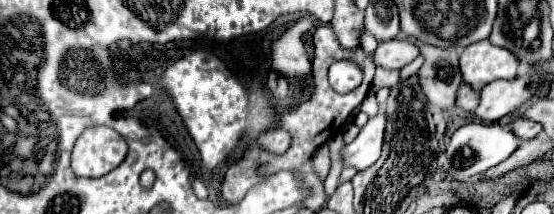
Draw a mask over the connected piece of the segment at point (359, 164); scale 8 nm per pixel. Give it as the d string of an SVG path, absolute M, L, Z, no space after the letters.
M381 110L375 118L369 118L369 122L361 128L359 136L351 142L351 144L345 144L343 150L341 150L341 160L343 160L343 166L351 166L355 168L357 172L369 168L371 164L375 164L375 160L381 156L381 146L383 146L383 136L385 136L385 110Z

